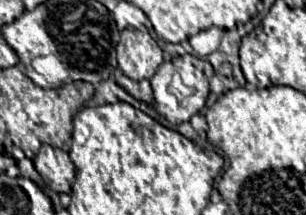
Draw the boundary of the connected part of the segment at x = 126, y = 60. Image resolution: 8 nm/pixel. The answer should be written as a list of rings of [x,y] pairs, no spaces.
[[[122,30],[122,42],[118,44],[118,68],[132,80],[152,78],[160,68],[162,50],[148,32]]]

